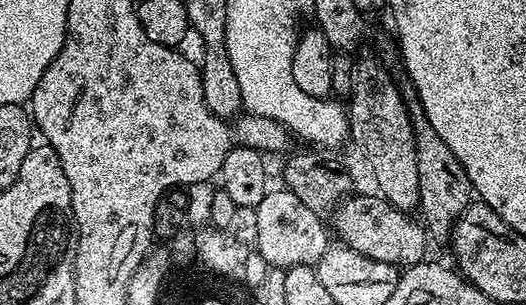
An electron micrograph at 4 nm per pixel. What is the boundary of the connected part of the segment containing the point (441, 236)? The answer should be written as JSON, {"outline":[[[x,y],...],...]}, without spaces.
{"outline":[[[414,101],[409,104],[410,120],[414,126],[414,140],[416,141],[416,161],[418,162],[418,172],[420,173],[420,201],[417,210],[422,211],[420,214],[421,222],[426,228],[427,236],[431,240],[434,239],[438,243],[445,244],[450,238],[450,232],[454,230],[454,223],[464,213],[464,209],[475,198],[474,187],[470,183],[468,173],[464,173],[464,165],[460,165],[460,161],[456,161],[456,153],[452,153],[452,149],[448,149],[448,145],[444,145],[444,141],[440,141],[440,133],[436,133],[436,129],[432,129],[432,125],[428,121],[428,117],[424,113],[422,106]]]}

